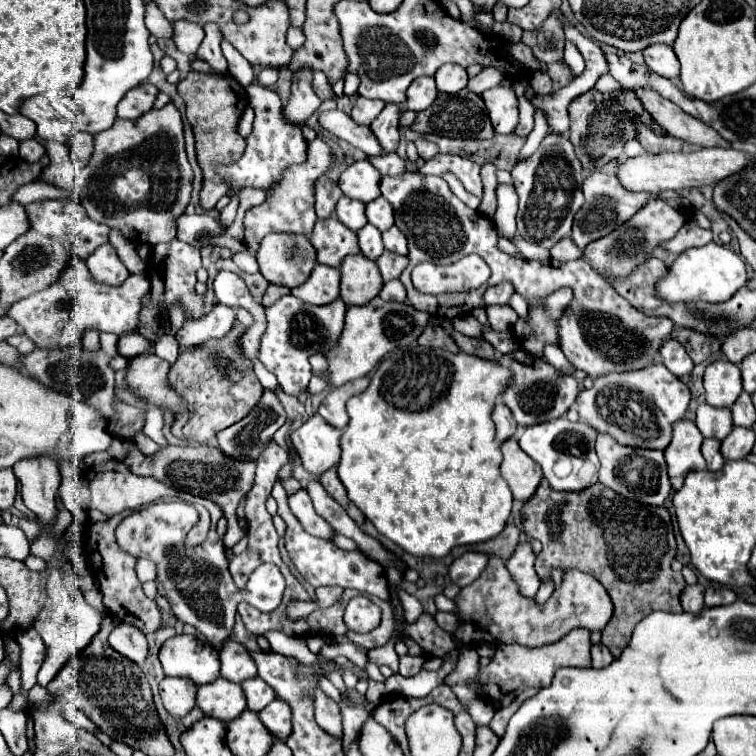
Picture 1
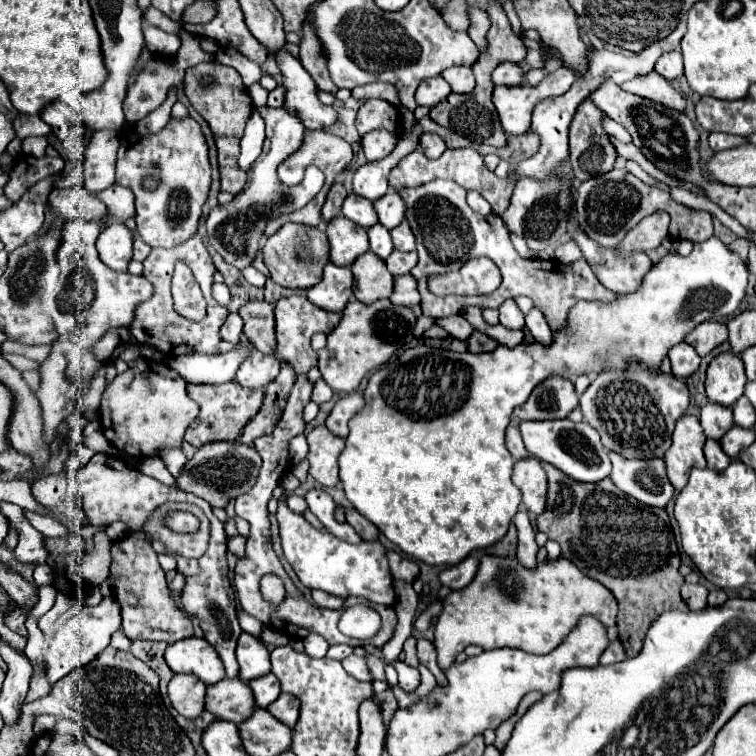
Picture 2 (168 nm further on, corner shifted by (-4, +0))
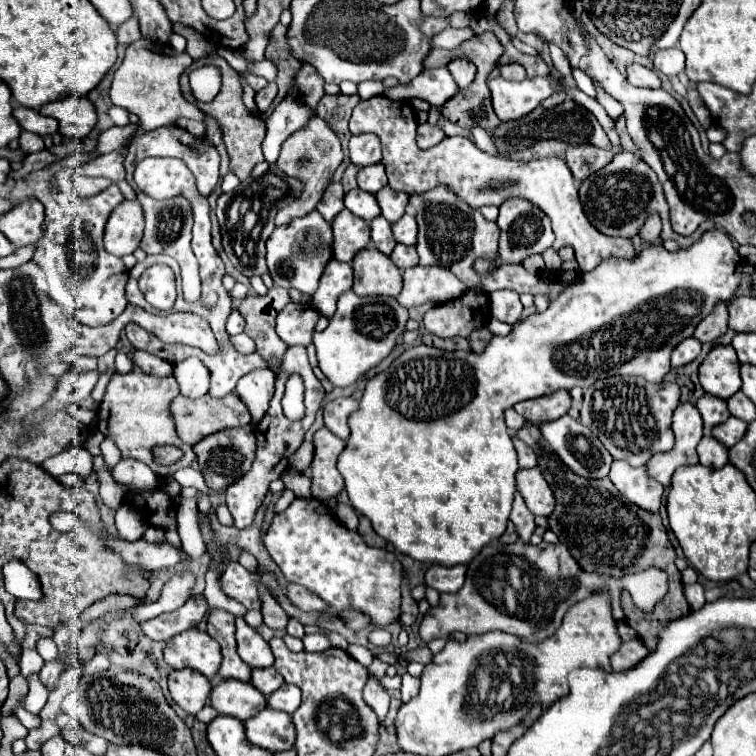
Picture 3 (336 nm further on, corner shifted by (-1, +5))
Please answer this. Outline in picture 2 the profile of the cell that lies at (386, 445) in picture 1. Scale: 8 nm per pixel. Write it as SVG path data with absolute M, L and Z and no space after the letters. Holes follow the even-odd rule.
M716 236L694 244L694 250L690 252L690 256L680 256L676 252L668 252L666 256L660 258L660 262L656 262L650 270L650 274L644 276L642 286L632 292L632 294L614 294L612 302L600 302L600 300L580 300L566 318L566 326L558 332L554 332L554 342L550 346L544 346L540 342L522 342L514 348L508 348L504 344L500 344L496 350L492 352L484 352L484 354L472 354L472 352L452 352L452 350L442 350L442 348L432 348L432 346L416 346L410 348L406 352L402 352L402 356L398 356L394 362L382 366L380 370L376 370L370 380L368 386L364 390L364 398L366 398L366 406L360 414L356 414L350 420L350 436L346 438L346 448L338 458L340 464L340 480L344 484L346 490L346 498L350 500L350 504L362 514L366 516L372 524L376 524L376 528L390 540L394 542L404 554L408 554L414 560L432 564L432 566L456 566L460 564L472 550L478 548L488 548L492 544L496 544L498 540L504 538L504 534L508 532L508 526L514 518L514 514L518 512L520 506L520 494L518 488L512 484L510 476L512 476L512 466L514 466L514 458L508 452L506 444L504 444L504 432L506 426L510 422L510 416L514 412L514 406L522 406L530 392L542 384L544 380L552 378L552 376L562 376L566 380L574 380L576 376L596 376L604 370L628 370L630 364L638 364L646 370L658 372L660 364L664 360L664 356L668 354L668 350L676 344L680 344L690 330L694 330L698 324L706 322L706 320L724 320L728 316L732 316L736 312L736 308L740 306L744 294L746 294L746 286L748 286L748 268L746 262L732 252L724 242L720 242ZM596 340L600 340L600 370L592 370L590 366L594 366L594 358L596 358Z

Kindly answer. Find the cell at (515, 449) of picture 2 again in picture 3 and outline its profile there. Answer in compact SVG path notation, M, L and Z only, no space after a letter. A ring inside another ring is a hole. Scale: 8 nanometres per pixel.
M513 435L513 445L515 445L515 451L517 451L517 457L519 457L519 467L521 469L531 469L537 465L537 459L535 459L535 453L529 445L525 445L519 437Z

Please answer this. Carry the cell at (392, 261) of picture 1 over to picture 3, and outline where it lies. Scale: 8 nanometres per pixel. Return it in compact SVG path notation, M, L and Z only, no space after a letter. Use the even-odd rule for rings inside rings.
M397 245L391 253L391 261L403 271L403 269L409 269L409 267L415 267L419 263L419 257L417 257L417 251L415 247L407 247L407 245Z

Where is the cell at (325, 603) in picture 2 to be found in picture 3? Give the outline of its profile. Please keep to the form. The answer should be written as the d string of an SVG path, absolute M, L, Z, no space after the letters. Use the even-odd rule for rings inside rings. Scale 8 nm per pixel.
M291 583L287 589L287 595L301 611L323 611L323 609L327 609L325 601L321 597L315 597L315 593L311 593L309 589L303 589L303 585Z

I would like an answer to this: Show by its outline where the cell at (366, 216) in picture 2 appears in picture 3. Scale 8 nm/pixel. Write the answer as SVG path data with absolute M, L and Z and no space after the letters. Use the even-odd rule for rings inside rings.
M353 189L353 191L349 191L349 193L345 195L345 207L347 207L351 213L355 213L357 217L365 219L365 221L375 219L375 217L381 213L375 197L373 197L371 193L361 191L361 189Z

